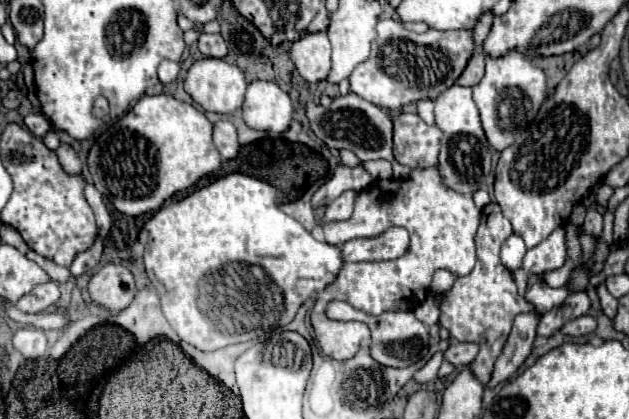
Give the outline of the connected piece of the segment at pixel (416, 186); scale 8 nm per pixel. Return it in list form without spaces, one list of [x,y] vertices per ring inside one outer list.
[[[439,168],[413,170],[407,180],[379,180],[369,190],[359,192],[355,210],[349,220],[323,224],[325,242],[345,244],[353,238],[379,236],[391,226],[403,226],[411,234],[411,248],[397,260],[357,262],[347,264],[333,284],[329,284],[315,302],[311,312],[311,324],[315,328],[317,342],[325,356],[347,360],[351,358],[363,340],[369,340],[369,328],[363,322],[333,322],[325,316],[325,306],[331,300],[345,300],[353,308],[365,314],[381,314],[387,310],[411,310],[419,306],[431,286],[435,270],[445,268],[453,276],[467,276],[475,266],[475,232],[479,226],[479,208],[471,196],[463,196],[443,184]]]

